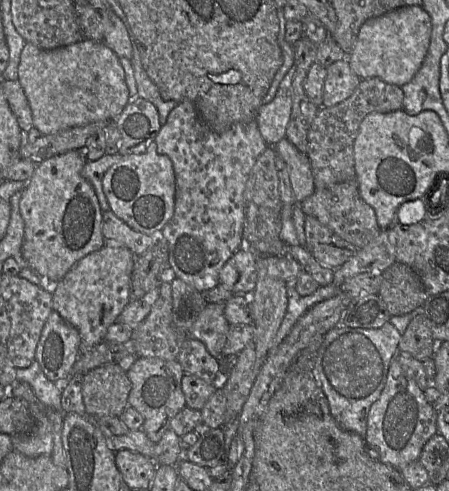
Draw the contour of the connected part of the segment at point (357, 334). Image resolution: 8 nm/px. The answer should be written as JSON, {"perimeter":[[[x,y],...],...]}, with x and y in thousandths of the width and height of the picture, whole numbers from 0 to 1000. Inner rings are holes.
{"perimeter":[[[869,656],[846,668],[748,664],[726,678],[697,758],[731,815],[737,845],[759,872],[813,892],[822,835],[860,784],[893,682]]]}

